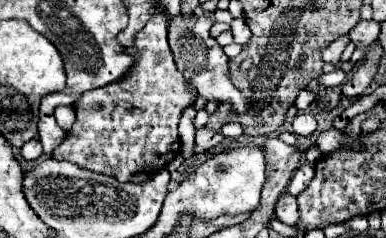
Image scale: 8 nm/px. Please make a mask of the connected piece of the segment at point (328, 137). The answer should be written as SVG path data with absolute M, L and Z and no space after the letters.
M330 128L330 130L326 130L326 132L322 132L320 136L318 136L318 140L316 140L316 146L318 146L318 150L326 156L326 154L330 154L330 152L336 152L338 148L342 148L344 144L342 144L342 136L340 136L340 130L336 130L336 128Z

